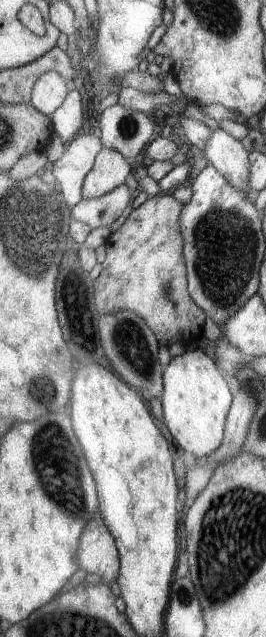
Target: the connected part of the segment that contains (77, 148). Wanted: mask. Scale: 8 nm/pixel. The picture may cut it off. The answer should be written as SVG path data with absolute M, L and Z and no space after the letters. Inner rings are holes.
M90 130L80 131L66 144L63 154L52 163L50 179L70 208L82 200L83 178L91 171L101 148L99 138L93 136Z

